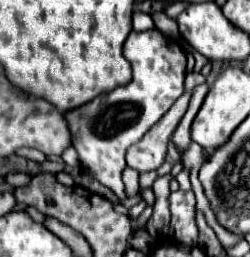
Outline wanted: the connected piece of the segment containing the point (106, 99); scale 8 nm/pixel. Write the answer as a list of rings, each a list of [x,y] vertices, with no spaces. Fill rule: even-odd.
[[[158,29],[144,33],[132,31],[124,43],[124,57],[130,61],[134,71],[134,77],[128,85],[116,87],[114,91],[104,93],[64,115],[72,133],[72,145],[80,155],[82,169],[102,185],[110,187],[120,199],[126,199],[122,183],[126,149],[138,143],[184,93],[186,77],[184,49],[178,45],[178,41],[166,39]]]

